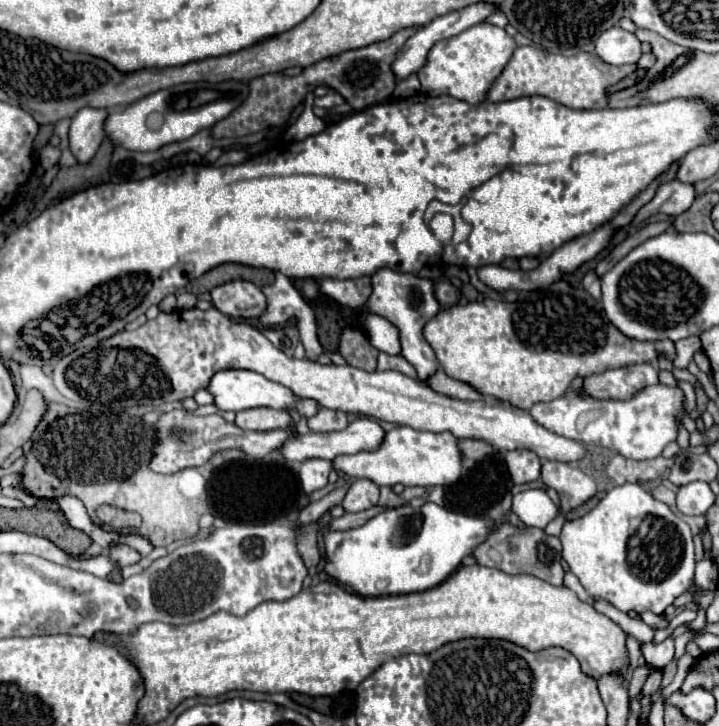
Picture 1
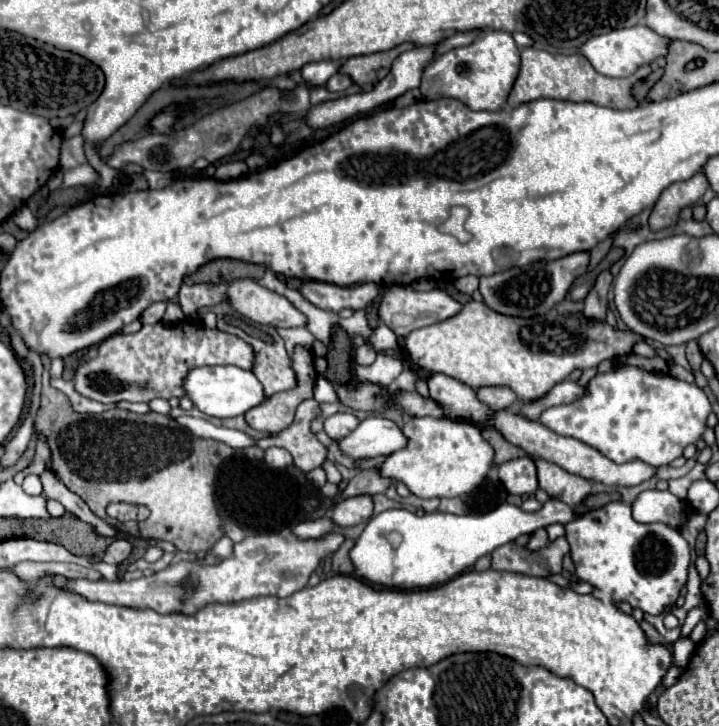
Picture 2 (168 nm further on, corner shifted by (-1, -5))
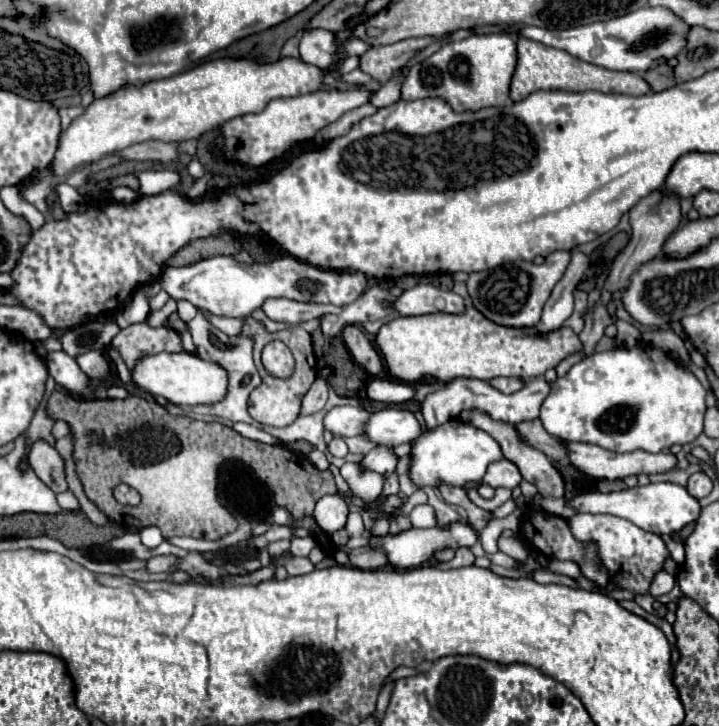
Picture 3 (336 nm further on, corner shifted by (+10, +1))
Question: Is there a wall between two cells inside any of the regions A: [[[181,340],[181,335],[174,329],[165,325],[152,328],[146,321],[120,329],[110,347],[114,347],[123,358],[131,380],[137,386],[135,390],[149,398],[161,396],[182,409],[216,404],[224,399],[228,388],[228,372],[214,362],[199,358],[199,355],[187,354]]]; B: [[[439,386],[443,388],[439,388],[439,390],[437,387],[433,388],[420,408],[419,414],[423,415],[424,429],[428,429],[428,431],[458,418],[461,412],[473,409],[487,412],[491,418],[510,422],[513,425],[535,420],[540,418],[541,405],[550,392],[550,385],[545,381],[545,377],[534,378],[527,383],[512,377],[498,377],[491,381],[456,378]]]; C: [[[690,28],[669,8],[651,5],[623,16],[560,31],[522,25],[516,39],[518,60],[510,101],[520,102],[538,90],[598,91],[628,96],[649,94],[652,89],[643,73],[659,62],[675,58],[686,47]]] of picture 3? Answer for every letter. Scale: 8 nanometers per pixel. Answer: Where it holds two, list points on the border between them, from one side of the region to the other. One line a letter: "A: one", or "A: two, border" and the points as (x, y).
A: two, border (183, 351), (159, 351), (156, 354), (143, 354), (130, 369)
B: two, border (490, 381), (494, 387), (505, 393), (517, 391), (526, 383)
C: two, border (519, 36), (564, 49), (584, 61), (608, 69), (637, 71), (642, 74)

